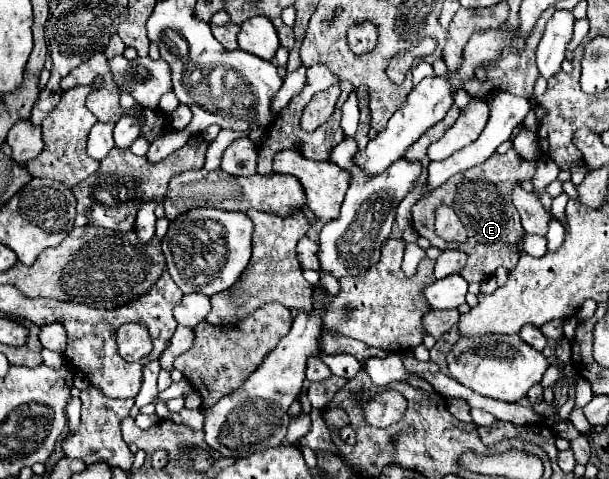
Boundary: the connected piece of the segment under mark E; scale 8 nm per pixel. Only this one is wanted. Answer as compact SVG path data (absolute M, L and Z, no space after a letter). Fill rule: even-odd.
M509 149L505 155L493 153L487 161L453 175L445 185L431 191L427 197L417 201L413 205L413 229L429 239L433 247L441 249L441 237L435 233L435 211L439 205L449 205L455 209L457 217L463 221L467 229L467 243L463 245L463 251L469 255L467 267L463 267L461 277L465 281L485 281L489 279L497 267L513 269L519 261L517 245L523 237L523 227L519 221L519 213L515 211L511 203L511 191L513 187L523 181L531 179L535 175L535 163L527 163L517 155L515 149Z

